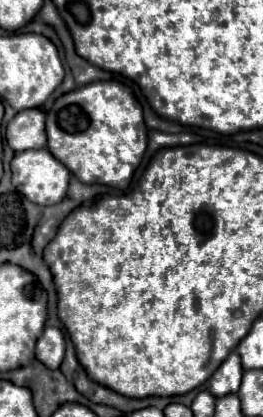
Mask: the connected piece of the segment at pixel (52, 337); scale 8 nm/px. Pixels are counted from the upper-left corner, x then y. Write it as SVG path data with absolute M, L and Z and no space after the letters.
M45 327L43 335L37 341L37 359L49 367L49 369L59 369L63 355L65 355L65 337L57 327Z

